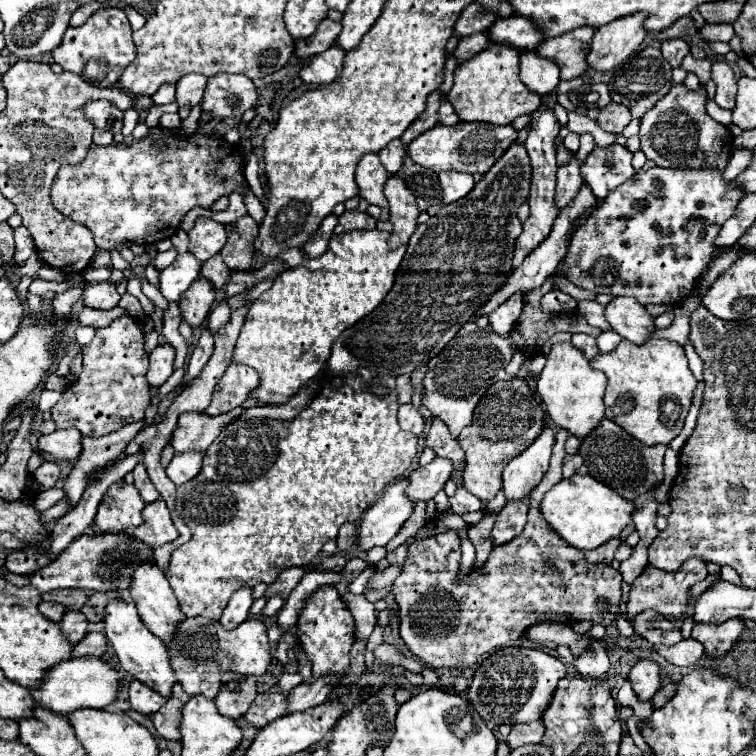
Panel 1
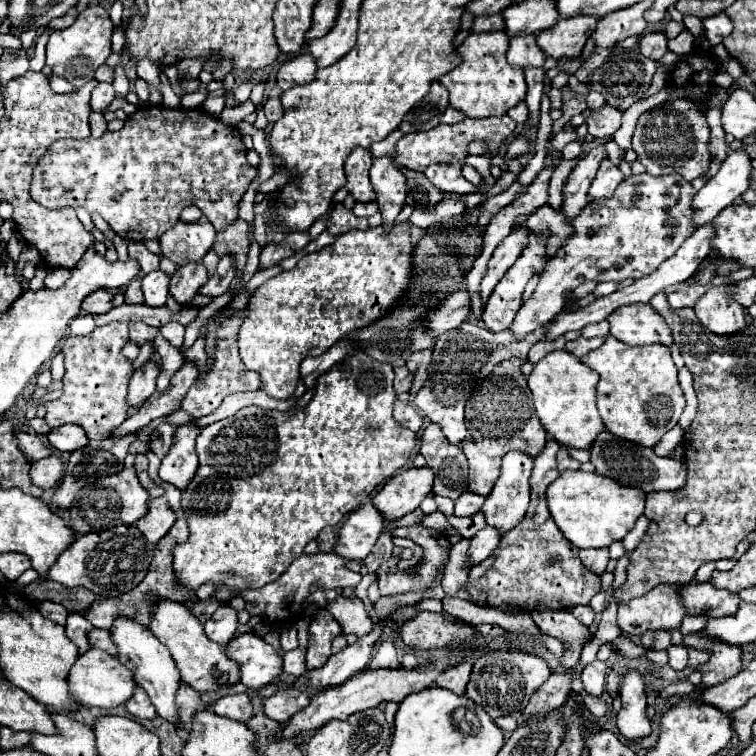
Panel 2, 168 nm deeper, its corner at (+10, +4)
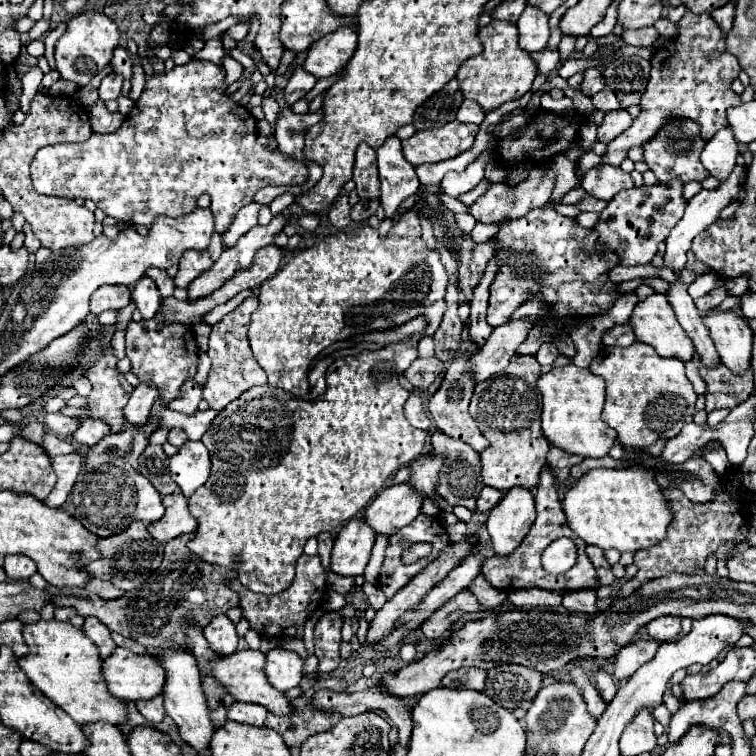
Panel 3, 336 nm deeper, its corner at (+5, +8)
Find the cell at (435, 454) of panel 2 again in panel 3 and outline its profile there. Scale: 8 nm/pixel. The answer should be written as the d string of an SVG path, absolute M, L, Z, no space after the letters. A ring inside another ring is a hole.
M435 432L431 444L437 454L447 454L447 462L439 474L441 482L437 492L449 506L465 506L475 512L475 500L485 486L481 480L479 454L469 444L453 440L443 432Z

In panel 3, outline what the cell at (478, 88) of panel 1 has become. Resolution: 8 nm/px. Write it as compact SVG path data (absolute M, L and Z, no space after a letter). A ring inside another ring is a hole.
M493 20L491 24L479 30L479 38L481 44L485 46L483 52L461 64L457 72L457 80L465 98L475 100L485 112L491 112L509 100L519 100L531 88L537 76L537 64L529 56L529 52L523 52L519 48L517 44L519 32L517 32L517 24L513 22Z

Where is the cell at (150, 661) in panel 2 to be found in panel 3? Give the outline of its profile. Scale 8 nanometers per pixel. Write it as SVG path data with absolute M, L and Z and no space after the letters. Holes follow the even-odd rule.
M163 652L157 656L161 666L167 670L167 682L163 690L163 700L165 700L165 712L175 720L181 738L193 746L199 754L203 754L209 748L211 736L215 732L215 726L209 718L209 708L207 708L207 698L203 694L203 684L201 684L201 672L197 668L197 660L189 652Z

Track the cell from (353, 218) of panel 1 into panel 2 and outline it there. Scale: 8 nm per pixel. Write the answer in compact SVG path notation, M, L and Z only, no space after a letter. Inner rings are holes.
M336 204L334 210L332 210L332 214L330 214L330 220L328 220L328 228L326 230L332 236L338 236L338 234L350 232L354 228L358 228L358 230L368 228L366 218L358 218L358 216L354 216L352 210L344 208L344 204Z

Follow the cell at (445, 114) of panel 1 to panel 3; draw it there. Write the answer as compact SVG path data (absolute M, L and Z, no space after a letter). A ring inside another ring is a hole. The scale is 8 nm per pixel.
M465 100L457 112L457 120L459 122L473 122L473 124L481 124L485 120L485 114L483 114L483 108L473 102L473 100Z

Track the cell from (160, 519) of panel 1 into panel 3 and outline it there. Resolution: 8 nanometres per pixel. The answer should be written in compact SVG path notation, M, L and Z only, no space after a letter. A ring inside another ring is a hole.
M169 494L163 498L165 516L159 522L149 524L149 534L161 544L197 530L197 520L187 508L187 500L181 494Z

